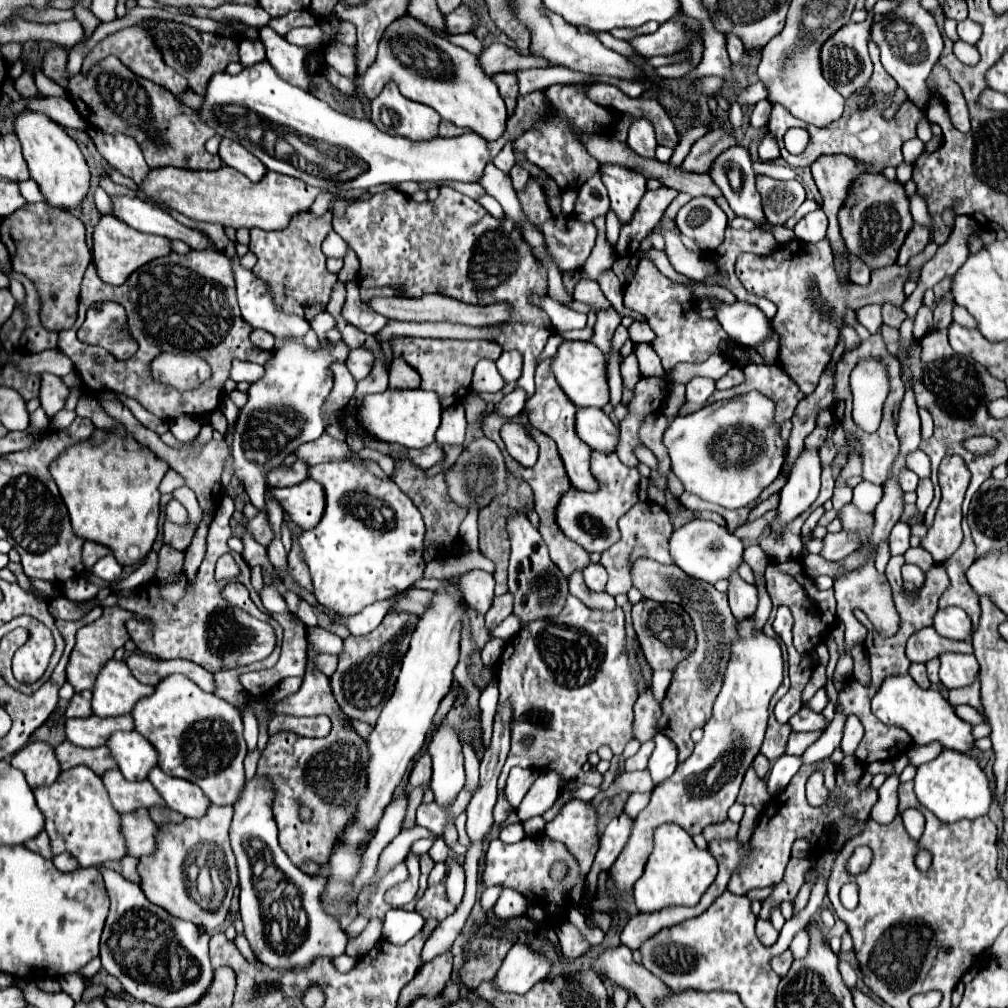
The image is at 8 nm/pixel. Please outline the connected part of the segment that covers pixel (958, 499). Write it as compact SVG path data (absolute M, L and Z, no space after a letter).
M946 456L940 464L938 480L940 480L940 488L942 488L942 500L940 500L940 506L938 506L938 512L936 512L936 518L934 518L934 526L928 530L926 538L920 542L920 546L926 548L932 554L936 564L946 560L952 552L956 552L956 548L962 542L962 528L960 528L962 500L964 500L964 492L968 488L968 482L970 482L970 472L958 456Z

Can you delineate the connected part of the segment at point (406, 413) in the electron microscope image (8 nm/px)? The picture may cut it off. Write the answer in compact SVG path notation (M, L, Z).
M386 390L380 394L370 394L358 408L360 426L374 438L384 442L394 442L404 448L426 448L434 442L434 434L440 426L442 406L434 392L418 390Z

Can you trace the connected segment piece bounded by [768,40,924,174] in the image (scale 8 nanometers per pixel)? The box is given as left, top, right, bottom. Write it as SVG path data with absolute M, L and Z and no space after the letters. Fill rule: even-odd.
M870 40L870 58L874 62L874 74L872 74L872 80L868 82L866 88L862 88L860 92L852 94L848 100L846 100L846 110L844 114L848 116L842 116L840 120L836 120L836 124L830 124L828 128L816 128L812 124L804 124L802 120L796 120L786 108L780 108L780 104L774 104L772 106L772 114L770 114L770 122L768 122L768 130L778 138L778 144L780 144L780 154L782 158L794 168L794 166L808 166L816 160L816 148L826 148L828 154L846 154L858 162L862 162L866 166L866 170L862 174L876 174L880 172L880 168L886 168L886 166L898 166L904 158L902 158L902 144L910 138L916 136L916 128L918 128L918 122L924 118L924 112L914 106L914 104L904 104L904 108L900 108L900 112L896 112L896 116L892 120L884 120L880 116L880 108L884 108L884 104L888 104L888 100L892 98L892 92L896 90L896 80L884 70L882 62L880 62L880 52L876 48L876 44ZM790 128L804 128L808 130L810 134L810 142L806 146L806 150L798 156L792 156L786 148L784 148L784 134L790 130ZM844 130L852 136L842 136Z

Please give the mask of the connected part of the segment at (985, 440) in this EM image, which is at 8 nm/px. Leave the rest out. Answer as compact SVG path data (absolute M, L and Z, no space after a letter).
M978 436L978 438L972 438L972 440L966 440L966 448L970 450L970 452L976 452L976 454L984 454L984 452L990 452L992 448L994 448L994 444L996 444L996 440L992 440L990 436Z

